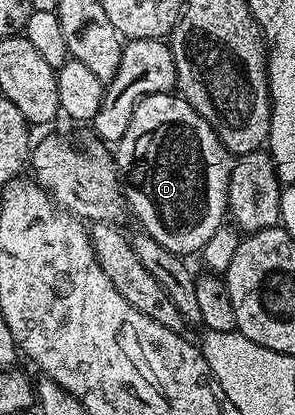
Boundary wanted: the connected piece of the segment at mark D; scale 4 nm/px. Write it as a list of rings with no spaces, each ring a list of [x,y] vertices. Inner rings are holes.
[[[173,92],[148,95],[132,111],[132,123],[124,139],[116,143],[116,168],[124,190],[124,200],[131,214],[138,216],[145,236],[156,239],[168,251],[179,255],[197,254],[212,239],[228,213],[228,183],[231,154],[227,153],[216,131],[180,95]]]

